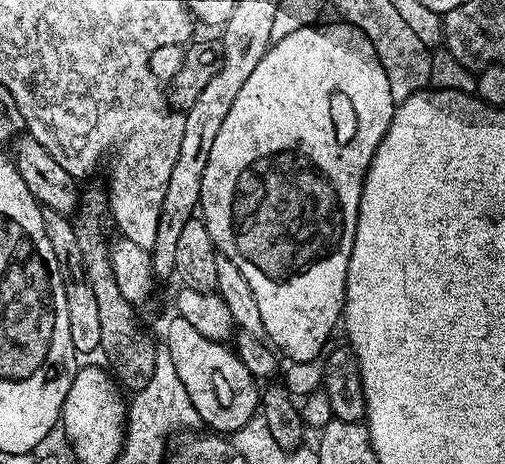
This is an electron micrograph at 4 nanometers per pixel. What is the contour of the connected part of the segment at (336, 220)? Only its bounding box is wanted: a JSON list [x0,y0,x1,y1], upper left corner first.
[199,23,395,363]

